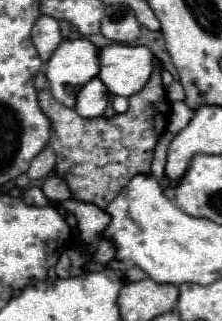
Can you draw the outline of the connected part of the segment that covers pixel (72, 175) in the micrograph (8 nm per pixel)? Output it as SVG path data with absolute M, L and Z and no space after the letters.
M155 61L155 71L145 89L129 97L129 111L115 115L111 119L95 117L85 119L77 115L75 109L69 109L53 99L49 89L39 91L39 105L45 115L51 119L51 139L49 145L57 155L55 171L71 187L73 199L89 201L105 209L113 197L131 181L137 173L149 173L153 159L153 149L161 133L165 131L169 117L169 101L161 85L161 65Z

